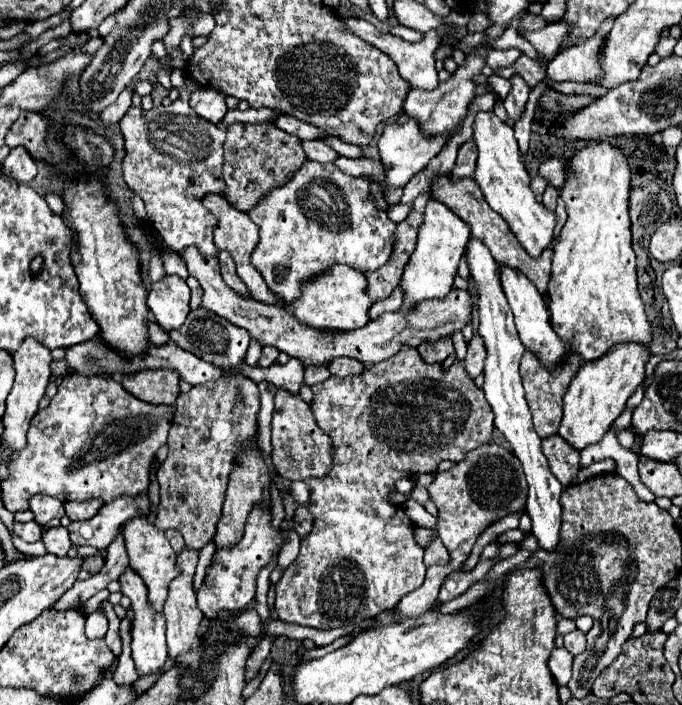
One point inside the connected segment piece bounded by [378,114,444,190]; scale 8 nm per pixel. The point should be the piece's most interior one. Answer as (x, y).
(404, 151)

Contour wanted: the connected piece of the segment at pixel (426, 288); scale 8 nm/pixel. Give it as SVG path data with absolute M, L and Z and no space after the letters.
M430 198L426 210L424 210L424 224L420 226L418 244L414 254L410 256L410 262L404 268L400 288L404 292L404 300L400 306L400 312L408 316L416 304L432 298L444 298L454 286L454 278L458 274L458 262L466 252L466 244L470 240L470 228L466 222L462 222L452 210L448 210L442 202Z

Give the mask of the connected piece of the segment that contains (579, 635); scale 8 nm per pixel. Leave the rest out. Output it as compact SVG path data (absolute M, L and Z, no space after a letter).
M580 630L570 632L568 636L564 636L564 648L570 650L574 656L582 654L586 650L586 634Z

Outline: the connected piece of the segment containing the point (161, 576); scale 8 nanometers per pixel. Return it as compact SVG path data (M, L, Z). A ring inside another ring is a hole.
M132 518L124 524L124 540L126 540L126 550L130 556L130 566L136 570L136 574L144 580L148 588L148 602L156 612L162 612L164 600L168 596L168 584L178 576L178 562L176 562L176 552L172 550L170 542L166 540L164 532L158 530L156 526L148 524L146 518Z

